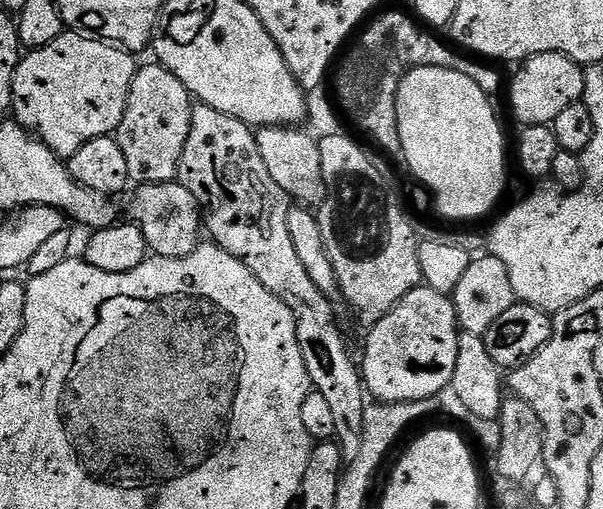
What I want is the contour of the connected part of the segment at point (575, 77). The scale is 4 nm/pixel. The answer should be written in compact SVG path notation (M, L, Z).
M543 52L529 56L519 65L512 80L512 112L521 125L547 124L549 126L566 110L566 106L581 103L584 95L584 68L568 56L557 52Z

